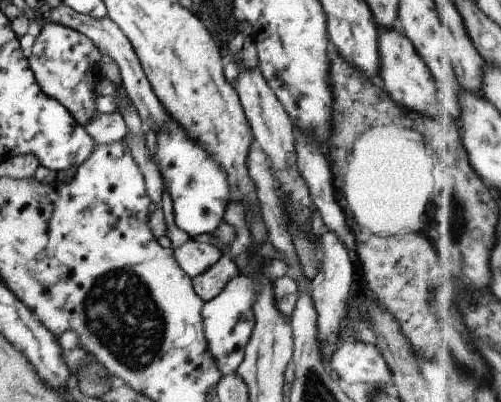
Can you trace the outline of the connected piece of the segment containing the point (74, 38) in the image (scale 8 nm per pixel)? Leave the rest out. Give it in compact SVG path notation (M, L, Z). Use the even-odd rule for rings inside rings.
M41 21L38 35L27 57L29 68L42 93L59 101L80 125L93 116L96 95L93 87L100 80L98 63L101 53L94 47L88 36L56 22Z

